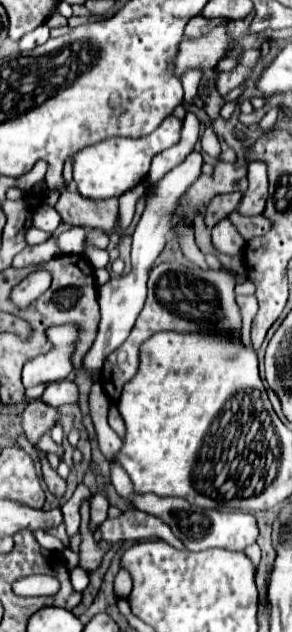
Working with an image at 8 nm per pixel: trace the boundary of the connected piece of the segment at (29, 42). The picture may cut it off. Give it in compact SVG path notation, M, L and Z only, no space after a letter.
M40 25L38 29L26 33L22 39L20 39L20 51L30 51L42 43L48 41L48 27L46 25Z

